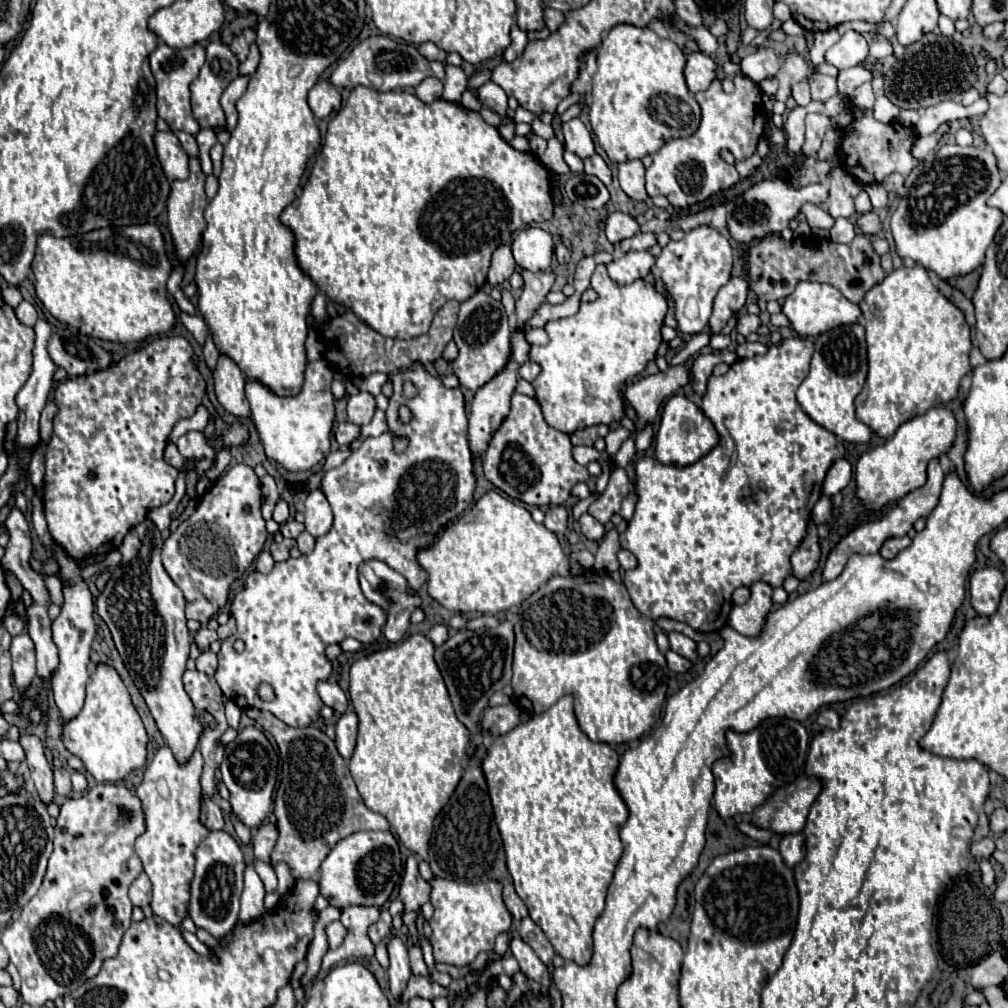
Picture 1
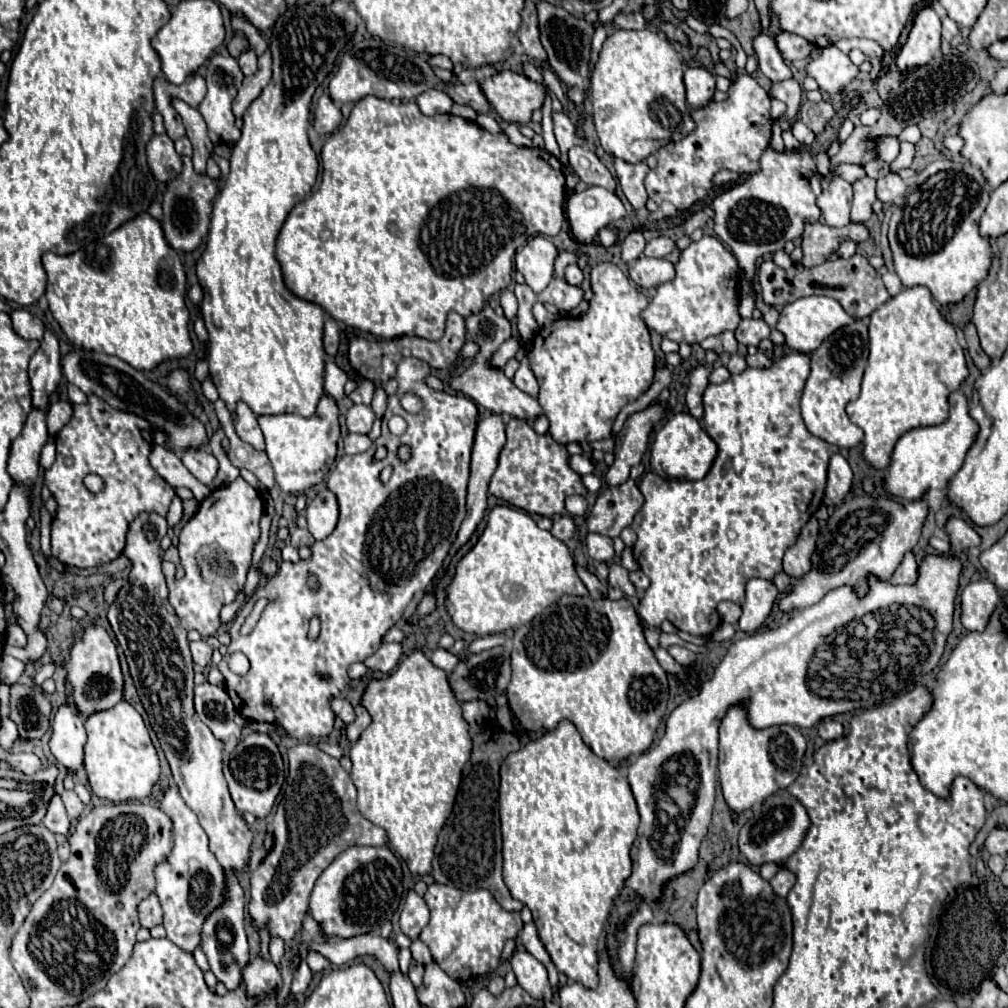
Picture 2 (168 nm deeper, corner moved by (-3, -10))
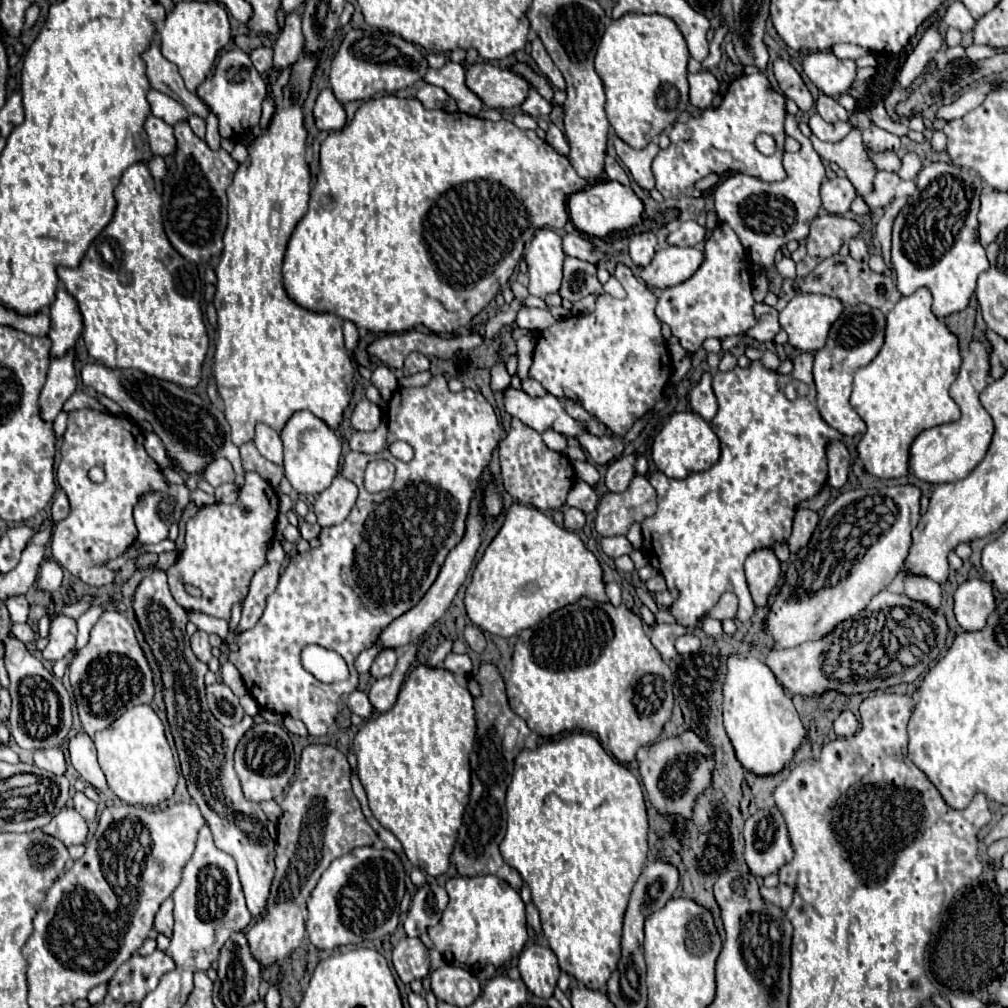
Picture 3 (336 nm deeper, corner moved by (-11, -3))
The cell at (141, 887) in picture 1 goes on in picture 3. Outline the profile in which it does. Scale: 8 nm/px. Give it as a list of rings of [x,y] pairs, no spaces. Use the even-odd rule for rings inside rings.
[[[167,898],[161,904],[159,912],[155,914],[155,930],[165,936],[171,936],[173,932],[173,900],[171,898]]]

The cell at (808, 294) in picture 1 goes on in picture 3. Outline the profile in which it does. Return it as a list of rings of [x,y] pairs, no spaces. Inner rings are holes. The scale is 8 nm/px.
[[[795,294],[785,310],[779,314],[779,324],[789,336],[789,344],[803,352],[817,352],[817,348],[825,346],[827,332],[831,324],[841,316],[843,304],[841,300],[825,294]]]

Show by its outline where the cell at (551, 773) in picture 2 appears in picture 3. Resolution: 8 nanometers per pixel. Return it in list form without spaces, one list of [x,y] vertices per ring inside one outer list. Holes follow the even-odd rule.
[[[569,732],[563,738],[557,740],[549,740],[541,746],[537,746],[535,750],[521,750],[515,758],[515,770],[513,770],[513,780],[507,788],[507,834],[501,842],[501,856],[503,860],[515,868],[521,878],[525,880],[525,884],[531,890],[533,896],[533,904],[537,906],[539,914],[541,914],[541,928],[543,934],[551,946],[551,950],[555,952],[557,960],[559,960],[559,968],[563,972],[567,972],[569,976],[577,978],[579,982],[583,982],[587,988],[593,990],[605,990],[605,984],[613,972],[613,968],[617,966],[617,960],[621,956],[621,924],[623,924],[623,914],[627,908],[627,900],[631,894],[633,884],[637,882],[641,870],[645,868],[647,862],[647,808],[645,808],[645,796],[643,796],[643,788],[639,784],[639,780],[623,766],[619,764],[615,758],[611,758],[599,744],[599,740],[587,732]]]

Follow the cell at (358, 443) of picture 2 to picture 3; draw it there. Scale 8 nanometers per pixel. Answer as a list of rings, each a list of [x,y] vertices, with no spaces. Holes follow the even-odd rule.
[[[382,422],[373,432],[353,432],[349,444],[351,444],[351,450],[355,450],[355,452],[377,454],[387,446],[386,437],[387,424]]]

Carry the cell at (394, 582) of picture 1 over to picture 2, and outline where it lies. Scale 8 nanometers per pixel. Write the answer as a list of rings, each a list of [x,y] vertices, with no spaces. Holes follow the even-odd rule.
[[[383,643],[369,659],[365,659],[365,665],[371,671],[379,671],[383,675],[391,673],[401,657],[401,645],[399,643]]]

